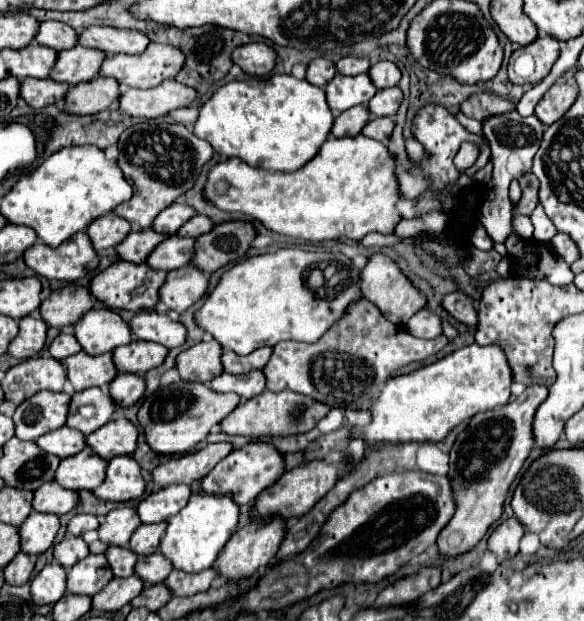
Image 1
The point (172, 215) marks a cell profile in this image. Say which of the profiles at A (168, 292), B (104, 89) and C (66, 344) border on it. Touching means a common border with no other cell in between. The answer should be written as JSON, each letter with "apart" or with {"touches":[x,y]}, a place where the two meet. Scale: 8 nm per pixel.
{"A":"apart","B":"apart","C":"apart"}

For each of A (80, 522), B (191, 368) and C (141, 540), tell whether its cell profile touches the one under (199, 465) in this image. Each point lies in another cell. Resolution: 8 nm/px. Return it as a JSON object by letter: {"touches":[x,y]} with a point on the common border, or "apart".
{"A":"apart","B":"apart","C":"apart"}

